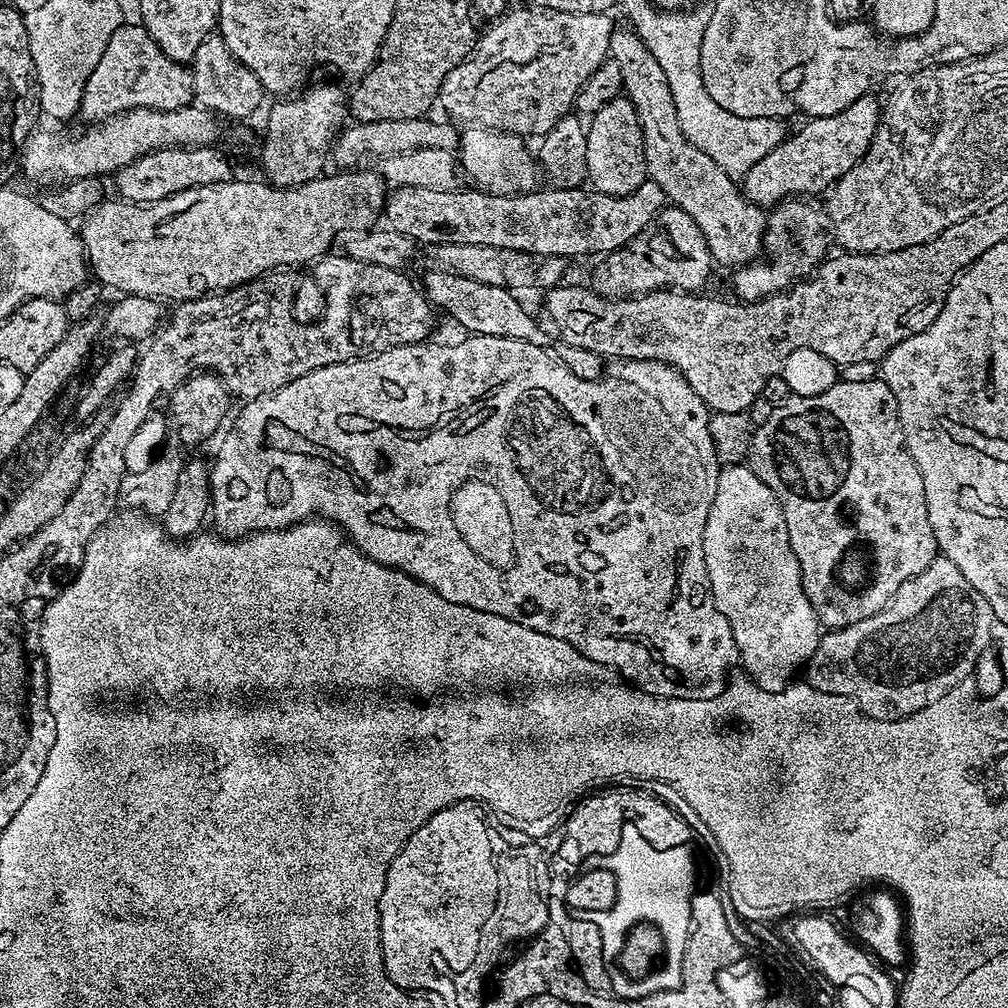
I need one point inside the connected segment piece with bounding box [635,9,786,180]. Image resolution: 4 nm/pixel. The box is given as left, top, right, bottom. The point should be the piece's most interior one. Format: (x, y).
(737, 144)

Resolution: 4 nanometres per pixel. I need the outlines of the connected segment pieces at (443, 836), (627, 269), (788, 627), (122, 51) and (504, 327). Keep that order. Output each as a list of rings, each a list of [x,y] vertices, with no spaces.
[[[460,800],[457,804],[452,804],[449,808],[438,810],[428,821],[402,846],[402,850],[390,862],[390,870],[386,874],[386,886],[382,890],[380,899],[380,945],[384,955],[384,969],[399,988],[405,990],[423,990],[425,993],[436,996],[480,996],[485,995],[484,979],[488,972],[495,973],[501,963],[500,955],[507,950],[511,944],[527,942],[543,929],[548,927],[548,911],[544,909],[544,904],[540,904],[540,896],[532,892],[532,880],[528,880],[528,872],[524,872],[524,864],[520,864],[520,848],[517,844],[504,844],[499,827],[488,821],[489,813],[483,804],[474,800]]]
[[[675,206],[667,207],[661,212],[660,219],[657,221],[656,234],[652,240],[654,246],[650,247],[643,258],[634,258],[630,252],[620,249],[609,253],[603,257],[595,266],[592,272],[592,281],[590,287],[602,297],[610,300],[635,299],[637,296],[647,296],[652,292],[659,290],[675,290],[685,294],[696,294],[703,291],[703,288],[710,276],[714,261],[709,253],[709,247],[706,246],[706,240],[702,237],[702,232],[692,218],[680,208]]]
[[[744,464],[721,467],[718,494],[710,506],[710,518],[706,518],[704,557],[714,602],[722,618],[730,622],[743,671],[762,690],[781,692],[795,677],[792,675],[799,668],[801,671],[814,654],[822,625],[814,614],[814,606],[810,606],[810,598],[804,593],[798,558],[794,558],[786,518],[782,518],[782,506],[778,506],[778,498],[774,498],[770,486],[755,476],[751,467]]]
[[[125,22],[106,42],[106,50],[102,58],[98,58],[98,66],[94,66],[94,74],[84,87],[82,102],[80,103],[79,115],[85,116],[88,122],[99,122],[109,120],[111,116],[120,116],[124,112],[133,112],[135,108],[149,108],[155,112],[169,112],[179,108],[187,108],[193,103],[192,74],[181,61],[172,60],[150,38],[150,34],[139,23]]]
[[[427,271],[422,279],[422,290],[425,296],[437,309],[442,308],[467,333],[471,335],[514,338],[515,341],[530,342],[531,345],[547,347],[548,336],[537,324],[531,314],[521,306],[511,289],[490,286],[474,282],[461,275],[446,274],[444,271]]]

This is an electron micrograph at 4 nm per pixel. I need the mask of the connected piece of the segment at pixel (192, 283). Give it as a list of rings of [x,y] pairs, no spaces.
[[[340,170],[335,174],[337,176],[321,175],[319,180],[311,180],[308,184],[303,184],[297,188],[277,188],[263,179],[257,180],[239,180],[233,178],[227,180],[225,184],[211,184],[210,186],[200,186],[190,190],[182,190],[170,198],[160,200],[157,204],[129,204],[119,198],[109,199],[100,204],[93,212],[88,213],[79,229],[81,240],[84,242],[86,259],[90,265],[90,272],[93,277],[105,289],[117,288],[117,293],[126,296],[141,296],[161,302],[183,302],[185,300],[199,300],[202,296],[209,295],[210,290],[231,290],[238,288],[248,281],[256,279],[257,276],[263,276],[269,272],[277,270],[292,270],[297,266],[308,266],[321,259],[329,251],[328,248],[336,240],[339,232],[348,232],[351,228],[354,230],[368,230],[373,227],[372,224],[381,215],[382,209],[386,203],[386,185],[383,176],[379,171],[364,172],[365,170]]]

